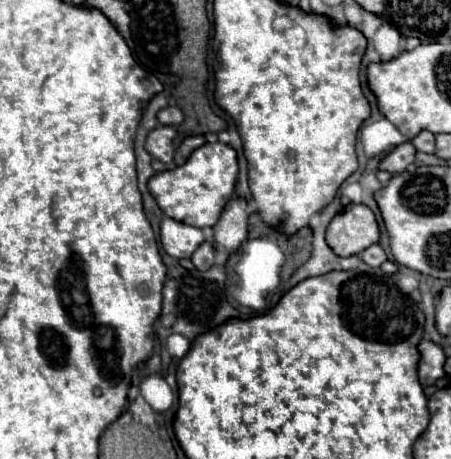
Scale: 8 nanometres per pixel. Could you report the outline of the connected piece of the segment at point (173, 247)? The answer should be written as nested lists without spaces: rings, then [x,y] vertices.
[[[162,218],[160,224],[160,240],[164,250],[174,256],[174,258],[190,258],[196,246],[204,242],[204,234],[200,228],[172,220],[172,218]]]

